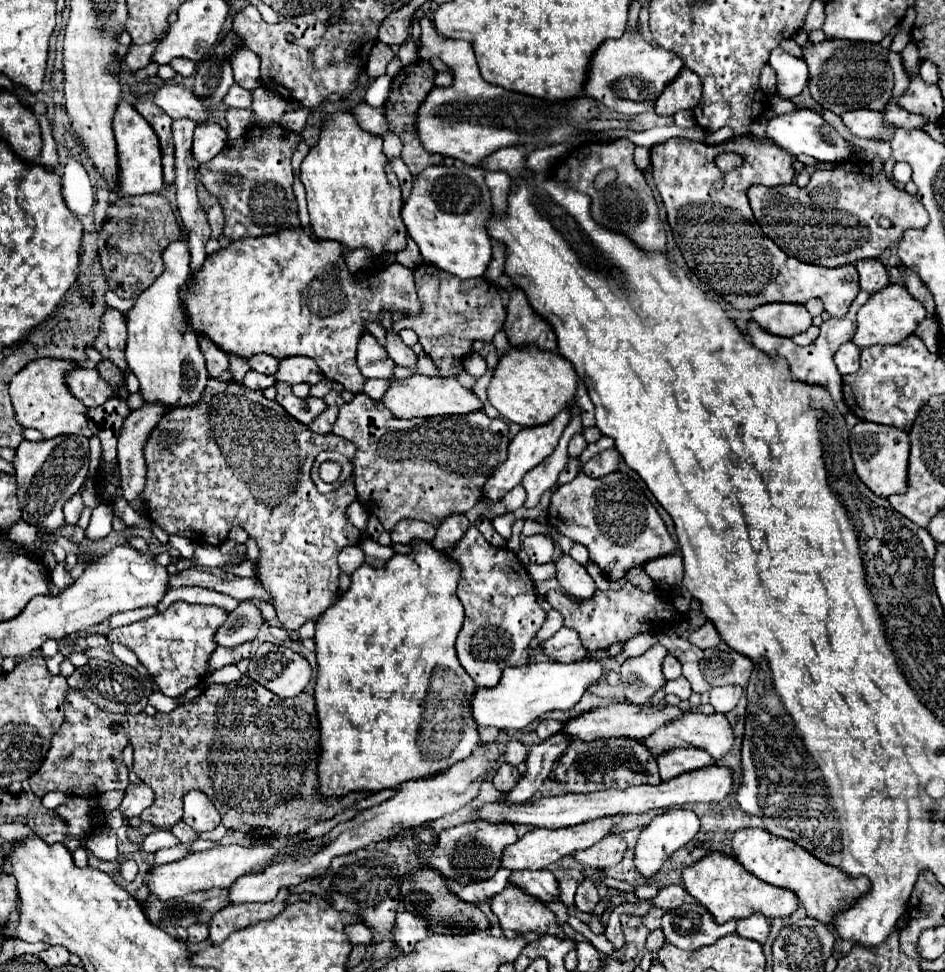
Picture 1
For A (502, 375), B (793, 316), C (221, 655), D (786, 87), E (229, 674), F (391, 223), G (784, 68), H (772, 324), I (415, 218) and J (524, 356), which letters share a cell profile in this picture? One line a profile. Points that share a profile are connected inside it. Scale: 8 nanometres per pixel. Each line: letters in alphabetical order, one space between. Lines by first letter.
A J
B H
C
D G
E
F
I

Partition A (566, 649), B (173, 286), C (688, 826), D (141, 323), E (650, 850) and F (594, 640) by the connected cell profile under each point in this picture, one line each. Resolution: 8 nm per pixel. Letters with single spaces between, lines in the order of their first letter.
A
B D
C E
F

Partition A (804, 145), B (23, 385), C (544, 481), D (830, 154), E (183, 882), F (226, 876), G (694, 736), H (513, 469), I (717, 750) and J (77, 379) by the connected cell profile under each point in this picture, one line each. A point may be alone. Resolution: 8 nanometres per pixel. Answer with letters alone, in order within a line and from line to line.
A D
B
C
E F
G I
H
J

